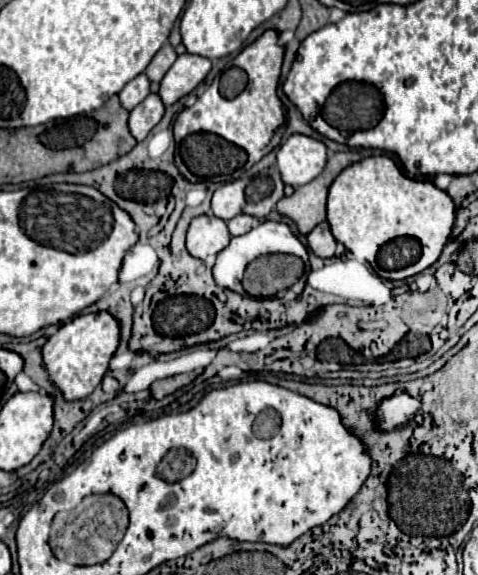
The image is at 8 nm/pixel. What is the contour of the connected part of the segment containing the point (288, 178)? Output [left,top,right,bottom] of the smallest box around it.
[277,134,327,186]

